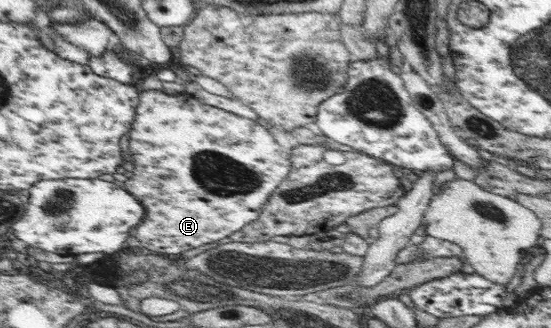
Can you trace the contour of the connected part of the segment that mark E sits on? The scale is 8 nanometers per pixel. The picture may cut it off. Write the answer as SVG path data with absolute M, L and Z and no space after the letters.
M147 90L140 93L135 119L129 130L129 149L134 160L133 176L131 177L133 183L129 183L131 185L130 192L141 201L143 201L143 197L147 197L147 201L142 203L146 211L143 219L131 233L133 233L133 237L137 237L140 241L140 245L145 252L161 254L166 257L176 258L179 254L189 251L193 247L201 247L201 245L213 243L213 241L217 242L224 237L233 235L235 231L239 231L245 225L250 224L251 221L255 221L259 217L263 205L269 201L269 197L279 187L279 183L292 170L291 161L289 160L290 152L279 145L273 138L271 131L259 124L257 120L235 115L235 113L219 109L219 107L205 105L185 91L175 95L167 94L163 90Z

